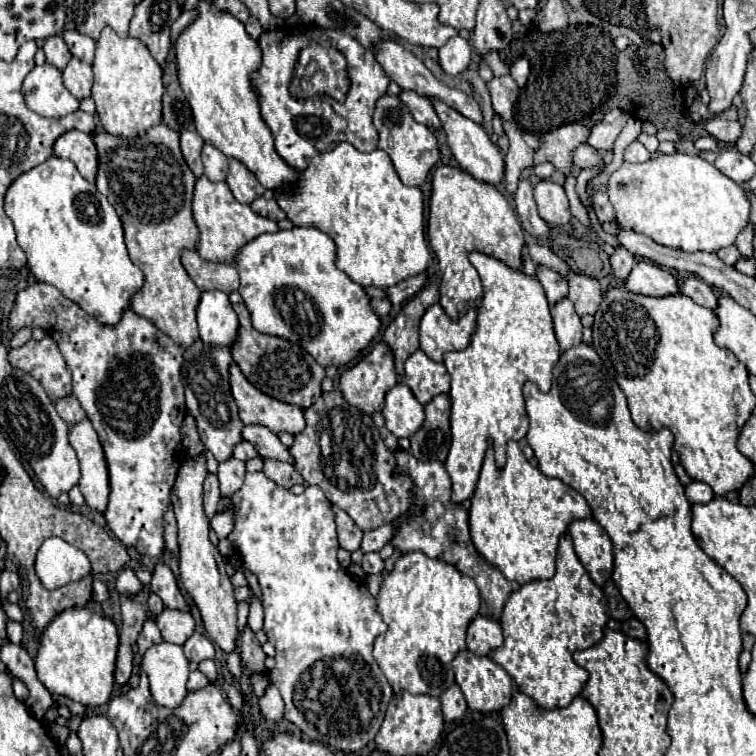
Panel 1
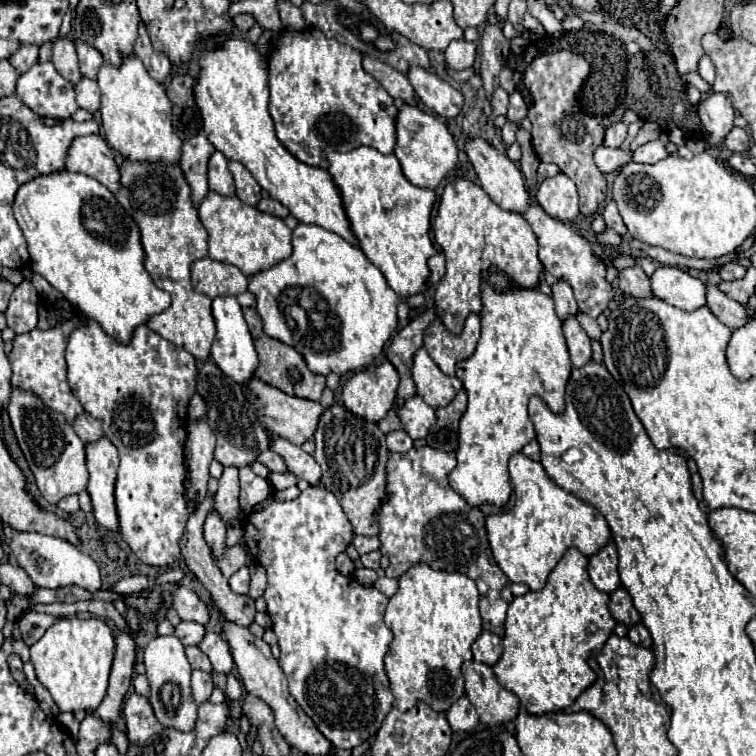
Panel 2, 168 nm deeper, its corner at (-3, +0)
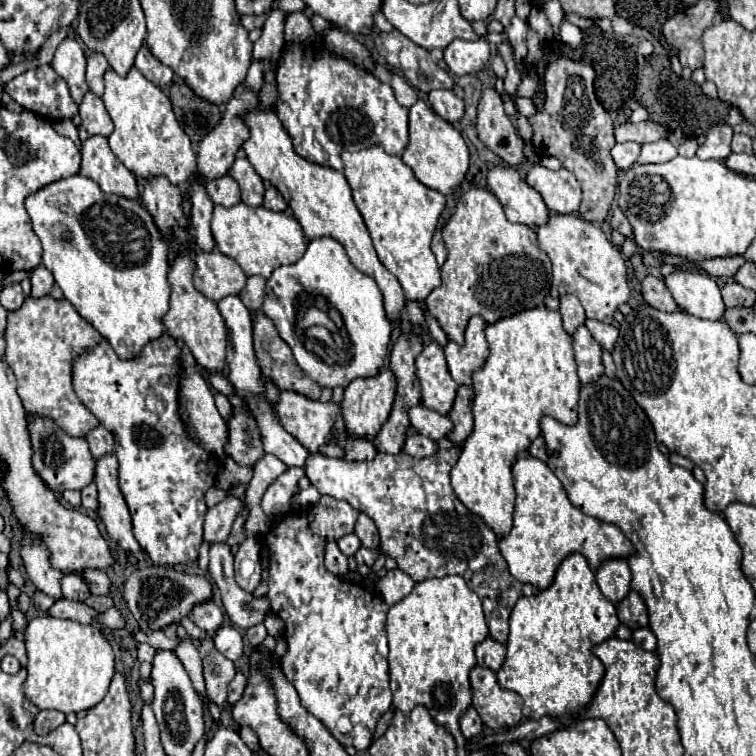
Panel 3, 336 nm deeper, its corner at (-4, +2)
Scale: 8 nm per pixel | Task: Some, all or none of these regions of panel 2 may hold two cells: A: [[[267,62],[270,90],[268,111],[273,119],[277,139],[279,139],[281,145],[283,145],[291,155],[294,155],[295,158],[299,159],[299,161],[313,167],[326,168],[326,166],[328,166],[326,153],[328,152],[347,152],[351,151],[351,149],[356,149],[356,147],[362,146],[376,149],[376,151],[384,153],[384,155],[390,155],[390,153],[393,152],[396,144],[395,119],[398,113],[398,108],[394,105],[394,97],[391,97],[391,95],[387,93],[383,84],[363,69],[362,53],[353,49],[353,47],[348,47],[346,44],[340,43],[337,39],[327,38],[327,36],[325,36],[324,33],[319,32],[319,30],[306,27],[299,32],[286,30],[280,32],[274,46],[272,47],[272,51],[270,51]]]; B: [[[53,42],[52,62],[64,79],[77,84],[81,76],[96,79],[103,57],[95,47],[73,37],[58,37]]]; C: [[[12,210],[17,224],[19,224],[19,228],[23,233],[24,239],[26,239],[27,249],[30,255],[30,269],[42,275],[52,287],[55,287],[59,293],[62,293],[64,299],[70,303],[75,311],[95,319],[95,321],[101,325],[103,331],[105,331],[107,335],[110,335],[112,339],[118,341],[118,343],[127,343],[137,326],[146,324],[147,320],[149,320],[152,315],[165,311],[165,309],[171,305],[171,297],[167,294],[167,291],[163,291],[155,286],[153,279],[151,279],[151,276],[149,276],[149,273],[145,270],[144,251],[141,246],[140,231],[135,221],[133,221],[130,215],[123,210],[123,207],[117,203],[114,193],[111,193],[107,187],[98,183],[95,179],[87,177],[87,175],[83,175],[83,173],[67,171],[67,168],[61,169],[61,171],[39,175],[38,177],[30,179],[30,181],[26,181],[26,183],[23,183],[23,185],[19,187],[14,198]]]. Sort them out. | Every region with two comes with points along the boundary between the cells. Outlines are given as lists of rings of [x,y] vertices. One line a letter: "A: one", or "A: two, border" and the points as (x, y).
A: one
B: two, border (75, 40), (73, 43), (81, 75)
C: one

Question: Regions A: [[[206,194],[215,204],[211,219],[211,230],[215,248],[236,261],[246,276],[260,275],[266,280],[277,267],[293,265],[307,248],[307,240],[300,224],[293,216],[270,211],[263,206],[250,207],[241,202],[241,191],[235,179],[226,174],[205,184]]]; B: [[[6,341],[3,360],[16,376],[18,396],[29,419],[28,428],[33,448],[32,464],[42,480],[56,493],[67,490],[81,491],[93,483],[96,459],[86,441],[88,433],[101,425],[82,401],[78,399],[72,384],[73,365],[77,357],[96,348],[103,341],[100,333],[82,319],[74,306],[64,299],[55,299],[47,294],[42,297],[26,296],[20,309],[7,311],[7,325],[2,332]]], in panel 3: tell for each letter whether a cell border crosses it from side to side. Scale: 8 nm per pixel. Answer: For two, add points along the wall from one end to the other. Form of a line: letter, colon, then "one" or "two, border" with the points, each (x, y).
A: two, border (241, 202), (231, 206), (215, 205)
B: two, border (29, 419), (33, 415), (50, 419), (68, 435), (84, 438)

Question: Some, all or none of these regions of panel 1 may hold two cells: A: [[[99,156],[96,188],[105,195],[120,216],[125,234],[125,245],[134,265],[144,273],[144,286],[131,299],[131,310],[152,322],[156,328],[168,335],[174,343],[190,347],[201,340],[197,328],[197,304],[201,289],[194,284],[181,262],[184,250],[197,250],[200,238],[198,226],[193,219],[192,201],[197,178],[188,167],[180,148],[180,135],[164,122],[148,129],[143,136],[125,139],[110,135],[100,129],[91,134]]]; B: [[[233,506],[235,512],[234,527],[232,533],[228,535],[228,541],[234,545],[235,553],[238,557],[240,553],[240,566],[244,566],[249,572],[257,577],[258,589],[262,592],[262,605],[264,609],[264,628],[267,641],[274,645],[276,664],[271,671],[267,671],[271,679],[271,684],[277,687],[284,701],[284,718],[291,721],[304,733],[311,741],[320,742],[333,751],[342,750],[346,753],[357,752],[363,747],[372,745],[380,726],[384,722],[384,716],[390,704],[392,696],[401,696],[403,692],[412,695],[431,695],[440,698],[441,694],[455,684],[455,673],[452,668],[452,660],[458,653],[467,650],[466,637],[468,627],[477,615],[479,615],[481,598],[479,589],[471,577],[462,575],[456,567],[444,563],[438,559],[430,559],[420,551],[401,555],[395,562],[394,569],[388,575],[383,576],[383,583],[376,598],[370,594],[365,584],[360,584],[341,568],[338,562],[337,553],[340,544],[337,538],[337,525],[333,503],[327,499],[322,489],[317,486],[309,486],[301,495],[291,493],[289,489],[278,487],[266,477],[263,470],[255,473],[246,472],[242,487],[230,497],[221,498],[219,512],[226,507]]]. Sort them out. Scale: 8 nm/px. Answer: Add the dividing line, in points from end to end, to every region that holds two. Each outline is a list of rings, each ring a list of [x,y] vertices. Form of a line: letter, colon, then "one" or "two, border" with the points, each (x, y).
A: one
B: two, border (376, 598), (376, 610), (387, 628), (373, 642), (372, 655), (395, 695)

